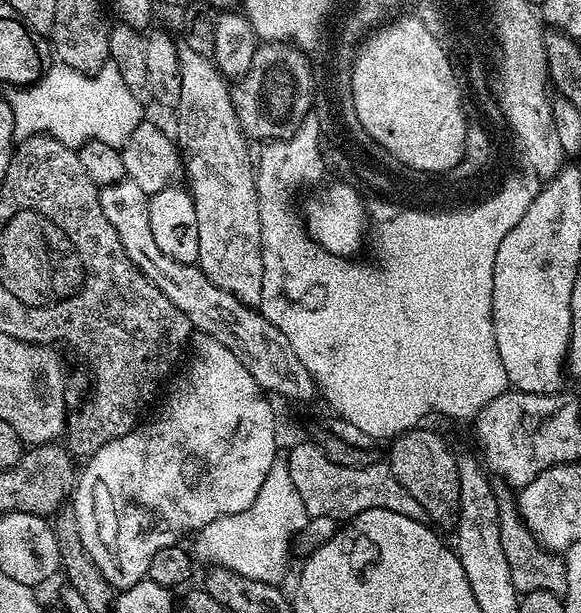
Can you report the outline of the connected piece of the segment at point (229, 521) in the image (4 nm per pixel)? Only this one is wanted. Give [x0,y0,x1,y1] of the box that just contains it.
[194,456,308,584]

